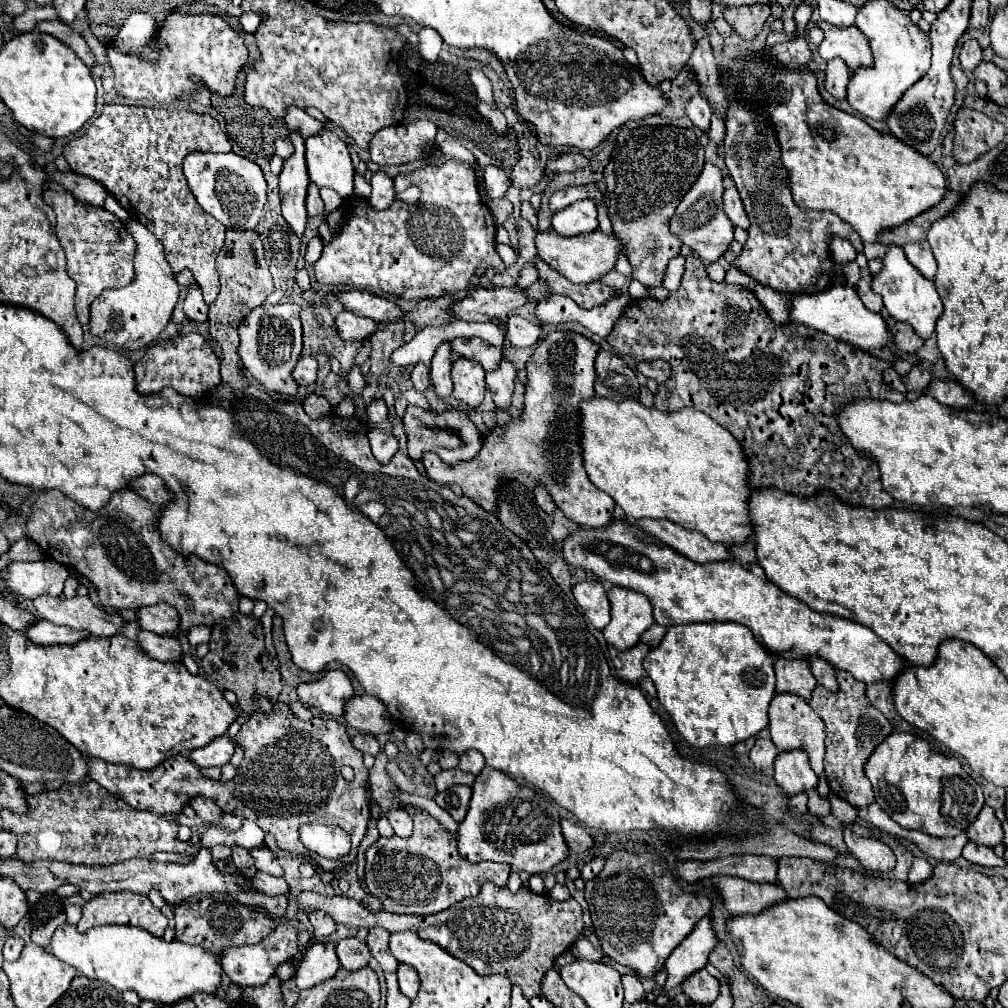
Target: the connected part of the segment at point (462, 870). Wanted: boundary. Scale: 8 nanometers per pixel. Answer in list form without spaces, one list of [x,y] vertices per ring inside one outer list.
[[[407,806],[409,816],[415,822],[413,828],[413,836],[403,840],[403,838],[379,838],[365,854],[367,858],[367,866],[365,866],[365,886],[367,890],[377,896],[383,902],[383,908],[387,912],[395,912],[395,914],[437,914],[447,910],[451,904],[455,904],[457,900],[469,898],[469,896],[477,896],[481,886],[491,880],[497,886],[505,886],[507,876],[509,876],[509,866],[507,864],[497,864],[497,862],[479,862],[473,864],[469,860],[465,860],[459,850],[457,850],[457,840],[455,840],[455,832],[447,830],[445,826],[441,826],[427,810],[415,808],[415,806]]]

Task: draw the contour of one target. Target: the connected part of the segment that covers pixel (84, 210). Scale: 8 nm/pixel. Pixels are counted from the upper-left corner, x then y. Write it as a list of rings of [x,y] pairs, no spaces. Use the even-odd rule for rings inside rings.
[[[43,190],[43,200],[53,208],[57,214],[57,238],[67,256],[67,274],[77,284],[77,298],[75,310],[77,318],[83,326],[89,324],[89,306],[91,302],[107,288],[123,288],[129,286],[133,280],[133,252],[135,244],[129,236],[125,224],[107,212],[101,206],[91,206],[77,200],[67,190]]]

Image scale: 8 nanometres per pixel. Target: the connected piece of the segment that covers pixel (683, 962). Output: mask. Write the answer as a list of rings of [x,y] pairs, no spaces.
[[[707,916],[705,920],[701,920],[701,924],[697,924],[697,928],[687,936],[687,940],[683,940],[677,946],[677,950],[673,950],[673,954],[665,962],[665,970],[667,970],[665,986],[669,990],[677,988],[691,974],[703,970],[707,964],[707,956],[715,948],[715,944],[717,944],[717,940],[711,930],[709,916]]]

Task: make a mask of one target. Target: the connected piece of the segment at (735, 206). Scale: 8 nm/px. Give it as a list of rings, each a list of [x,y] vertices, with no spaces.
[[[731,186],[731,188],[725,190],[725,194],[723,194],[723,210],[725,210],[727,218],[729,218],[735,226],[739,226],[739,228],[743,228],[743,230],[749,228],[749,218],[747,218],[745,210],[743,210],[743,202],[741,202],[739,192],[737,192],[735,186]]]

